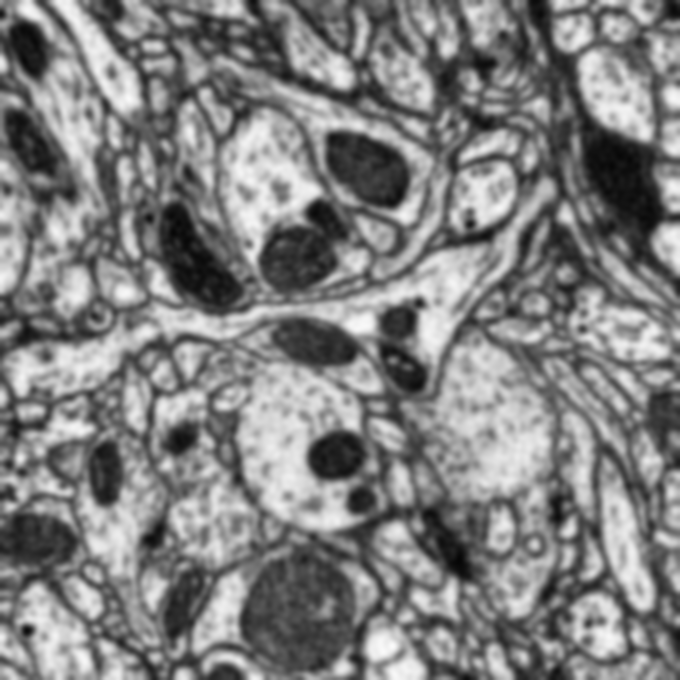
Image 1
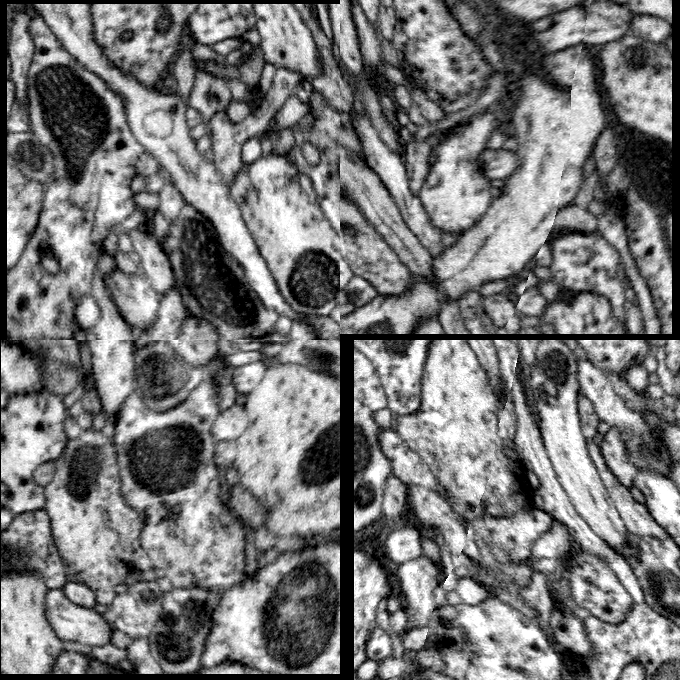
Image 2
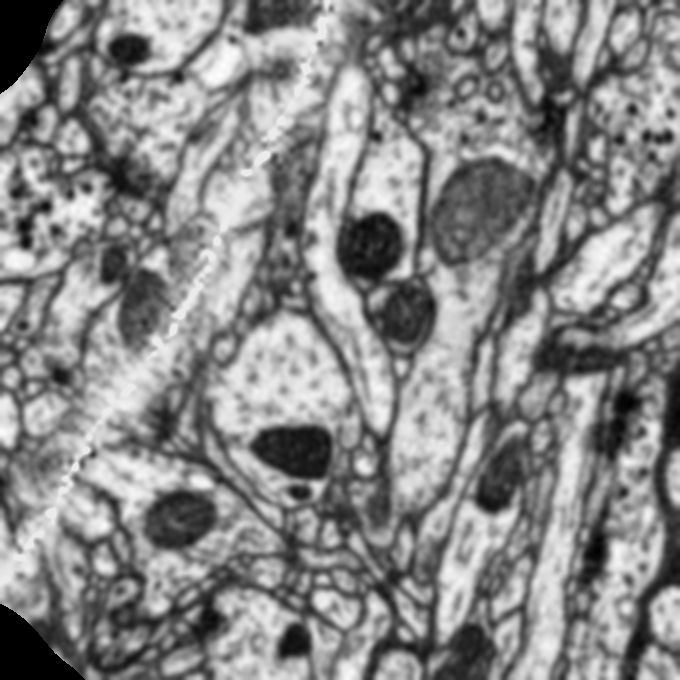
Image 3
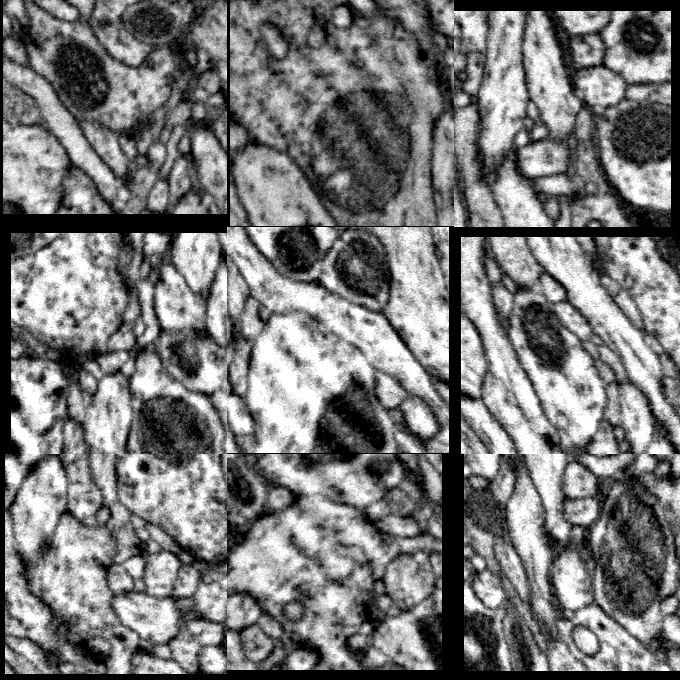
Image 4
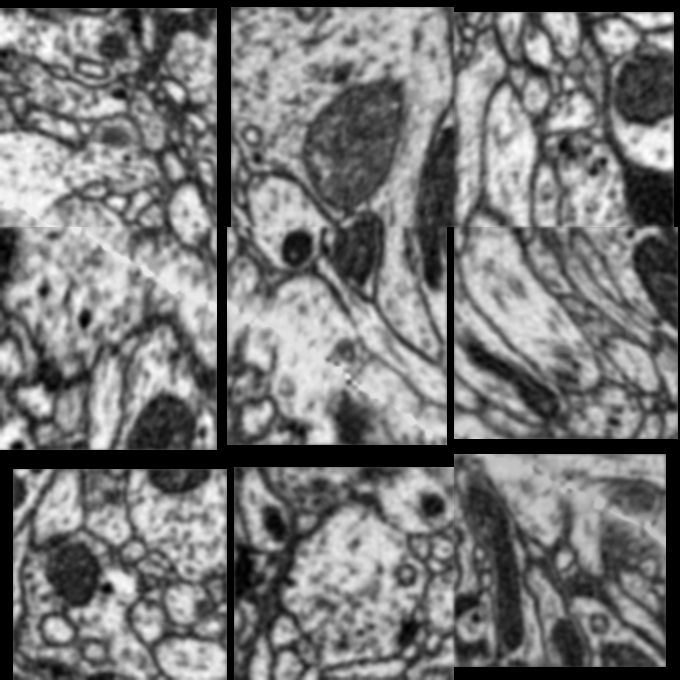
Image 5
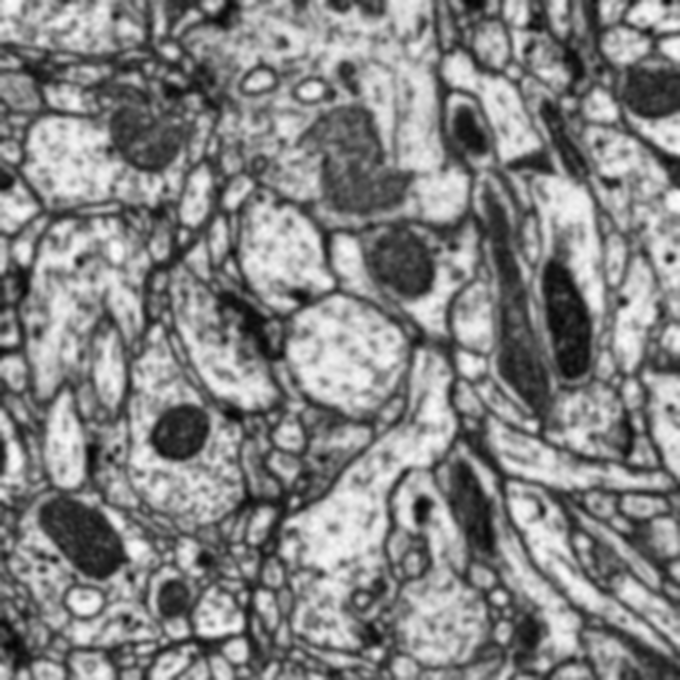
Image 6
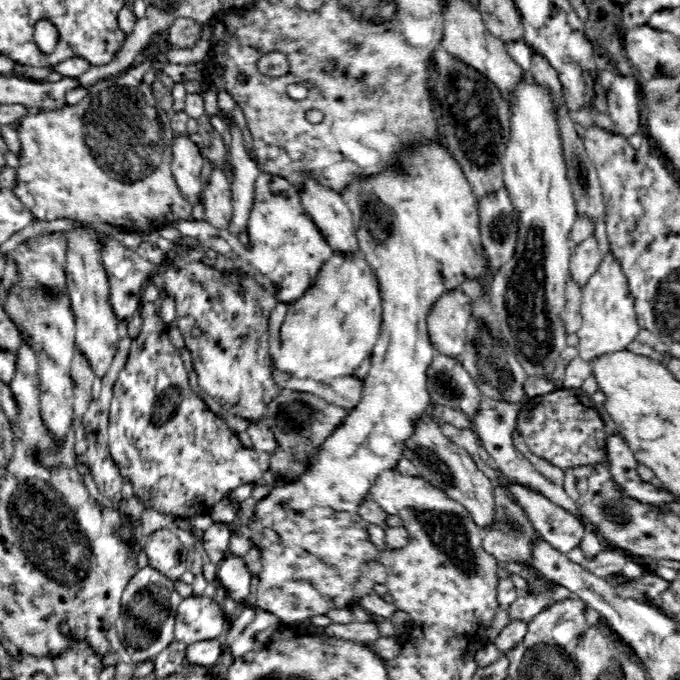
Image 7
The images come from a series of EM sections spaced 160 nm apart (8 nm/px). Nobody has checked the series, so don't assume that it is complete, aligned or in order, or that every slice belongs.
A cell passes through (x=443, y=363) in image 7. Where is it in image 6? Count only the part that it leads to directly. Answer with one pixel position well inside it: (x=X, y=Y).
(x=504, y=409)

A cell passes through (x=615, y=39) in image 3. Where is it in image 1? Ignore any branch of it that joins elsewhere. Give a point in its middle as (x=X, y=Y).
(x=422, y=11)

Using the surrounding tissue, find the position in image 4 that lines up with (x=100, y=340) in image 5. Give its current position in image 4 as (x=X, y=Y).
(x=96, y=341)

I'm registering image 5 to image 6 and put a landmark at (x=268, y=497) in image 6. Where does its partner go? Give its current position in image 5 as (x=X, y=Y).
(x=266, y=520)

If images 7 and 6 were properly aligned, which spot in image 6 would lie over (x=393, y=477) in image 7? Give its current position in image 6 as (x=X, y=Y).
(x=418, y=481)

